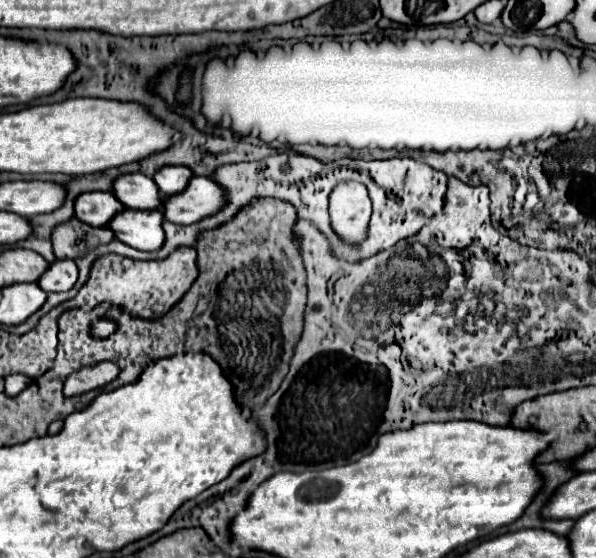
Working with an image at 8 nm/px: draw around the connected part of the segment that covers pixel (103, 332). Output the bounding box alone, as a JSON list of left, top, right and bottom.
[92,318,116,338]

